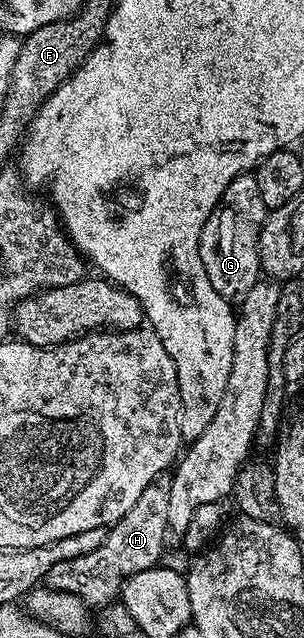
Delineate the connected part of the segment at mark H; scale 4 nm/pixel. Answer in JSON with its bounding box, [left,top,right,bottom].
[45,483,168,607]

